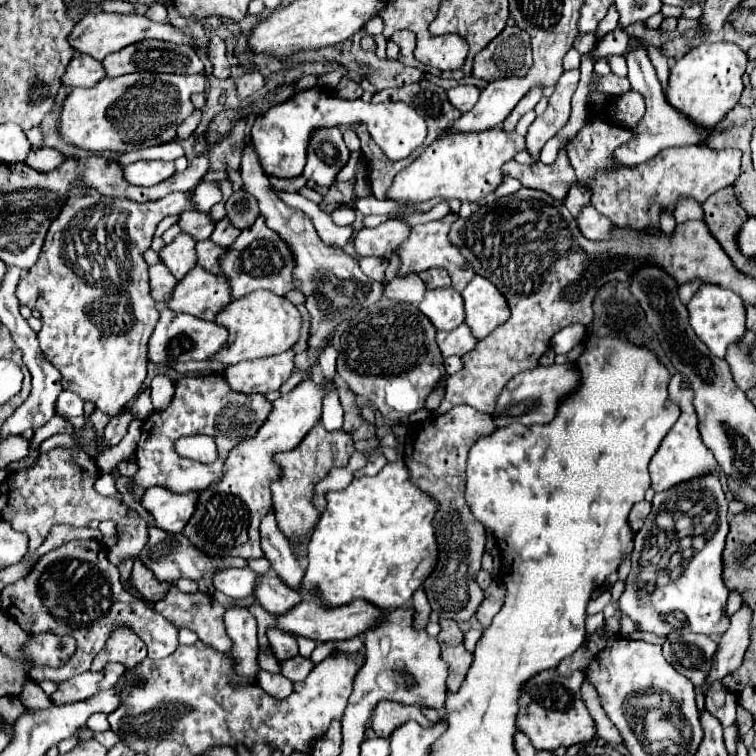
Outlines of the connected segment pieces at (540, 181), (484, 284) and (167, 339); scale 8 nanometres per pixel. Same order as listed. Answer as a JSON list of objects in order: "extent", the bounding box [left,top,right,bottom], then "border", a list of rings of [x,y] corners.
[{"extent":[502,145,574,199],"border":[[[566,145],[560,149],[558,159],[552,165],[520,165],[516,161],[510,161],[502,167],[502,177],[514,177],[524,187],[546,191],[548,195],[556,199],[566,197],[566,187],[570,187],[570,179],[574,179],[574,169],[568,159]]]},{"extent":[462,275,510,341],"border":[[[476,275],[462,291],[464,323],[480,341],[498,325],[508,321],[510,309],[504,295],[484,277]]]},{"extent":[148,307,228,365],"border":[[[160,307],[160,319],[148,341],[148,361],[154,365],[170,365],[174,361],[208,361],[214,351],[226,345],[228,331],[212,321],[194,319],[192,315],[176,315],[174,311]]]}]

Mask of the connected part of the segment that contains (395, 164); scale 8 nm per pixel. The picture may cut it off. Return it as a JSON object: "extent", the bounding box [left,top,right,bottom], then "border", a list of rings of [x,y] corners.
{"extent":[356,125,414,199],"border":[[[356,125],[356,133],[358,133],[358,139],[362,143],[362,153],[364,153],[366,161],[368,161],[368,167],[370,167],[372,193],[374,193],[376,199],[386,199],[386,187],[390,187],[390,183],[394,181],[394,177],[396,177],[396,173],[400,169],[404,169],[406,165],[410,165],[414,161],[414,155],[410,155],[410,157],[406,157],[402,161],[390,161],[376,147],[370,133],[364,131],[364,125]]]}

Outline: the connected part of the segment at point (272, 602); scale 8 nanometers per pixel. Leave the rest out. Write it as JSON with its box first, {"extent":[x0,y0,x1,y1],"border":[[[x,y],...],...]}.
{"extent":[254,571,302,615],"border":[[[268,571],[258,579],[254,597],[272,615],[274,611],[286,611],[286,607],[294,607],[294,603],[300,603],[302,599],[302,595],[288,587],[278,575],[274,575],[274,571]]]}

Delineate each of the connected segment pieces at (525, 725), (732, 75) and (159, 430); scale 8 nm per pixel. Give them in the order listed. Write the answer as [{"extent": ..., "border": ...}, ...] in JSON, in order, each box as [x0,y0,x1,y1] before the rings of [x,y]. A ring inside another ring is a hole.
[{"extent":[516,669,596,751],"border":[[[546,669],[522,685],[516,727],[532,741],[534,747],[554,751],[558,747],[570,747],[582,741],[592,741],[596,737],[596,723],[580,697],[582,681],[582,671],[574,671],[570,677],[564,677],[558,675],[556,669]]]},{"extent":[664,41,748,129],"border":[[[704,41],[696,49],[690,49],[682,59],[678,59],[678,63],[674,63],[664,95],[668,103],[686,115],[692,123],[704,129],[712,127],[738,103],[744,89],[742,75],[746,65],[748,57],[738,45],[728,41]]]},{"extent":[126,375,270,499],"border":[[[222,375],[210,377],[182,377],[176,381],[176,393],[172,405],[164,411],[152,413],[142,423],[142,437],[136,447],[136,463],[138,471],[126,489],[132,493],[134,499],[140,499],[148,487],[164,487],[172,493],[188,493],[188,491],[202,491],[210,483],[218,481],[228,451],[242,439],[254,435],[258,427],[266,421],[270,413],[270,403],[264,395],[244,395],[232,393],[226,387]],[[182,435],[210,435],[218,447],[218,461],[214,463],[200,463],[192,459],[184,459],[174,451],[174,441]],[[140,487],[140,489],[134,489]]]}]

